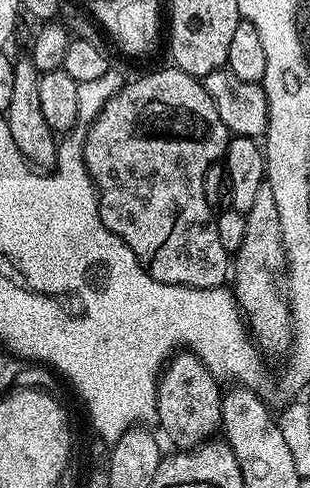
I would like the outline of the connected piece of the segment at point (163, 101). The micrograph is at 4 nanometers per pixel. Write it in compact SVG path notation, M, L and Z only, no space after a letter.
M175 67L167 68L160 69L157 73L148 73L145 77L136 77L133 81L131 78L105 103L100 114L90 122L84 133L84 162L92 182L96 185L102 223L106 223L106 227L110 227L110 231L114 231L114 235L118 235L118 239L122 239L126 247L134 251L138 263L150 276L158 279L158 283L170 283L195 289L219 289L230 277L230 254L218 240L216 213L212 211L209 203L206 203L206 196L203 195L203 179L207 169L219 162L228 150L230 132L218 115L218 108L215 107L214 99L207 93L203 80L191 77L186 71Z

